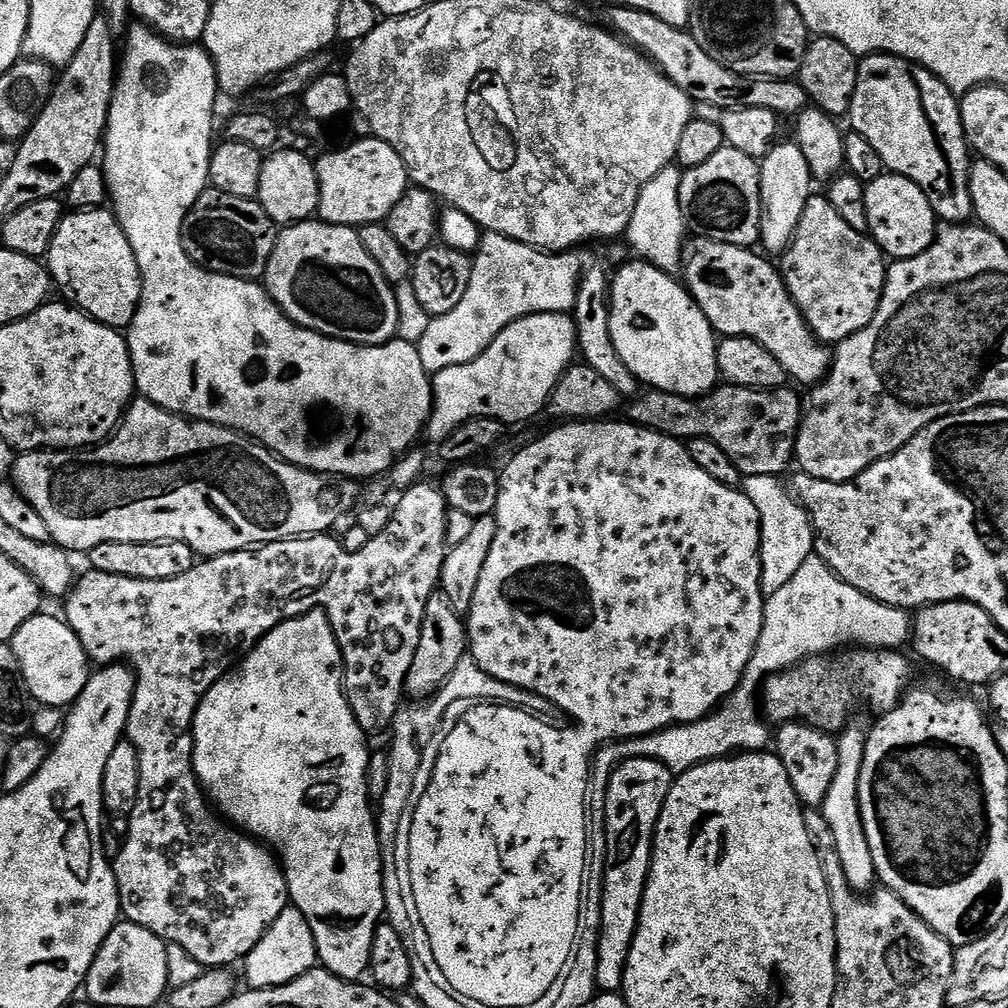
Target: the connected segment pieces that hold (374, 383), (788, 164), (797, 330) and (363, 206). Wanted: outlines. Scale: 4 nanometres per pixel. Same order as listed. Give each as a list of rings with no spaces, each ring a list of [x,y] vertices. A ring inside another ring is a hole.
[[[139,22],[129,27],[122,43],[124,43],[124,50],[122,46],[122,55],[118,60],[116,74],[116,89],[112,95],[112,105],[108,115],[108,128],[104,132],[102,167],[108,187],[111,211],[116,221],[122,226],[140,267],[140,285],[142,286],[140,305],[126,332],[128,352],[132,355],[132,375],[136,378],[135,391],[143,399],[154,402],[168,412],[177,413],[190,420],[231,428],[233,432],[241,433],[263,444],[269,452],[279,456],[286,463],[296,464],[299,468],[308,469],[309,472],[343,476],[357,482],[364,482],[367,476],[370,476],[369,478],[383,477],[395,462],[417,443],[415,440],[422,436],[428,417],[432,415],[433,377],[426,370],[426,366],[422,366],[419,347],[399,338],[393,338],[386,344],[351,344],[345,340],[323,336],[292,321],[259,283],[207,272],[205,268],[200,268],[191,260],[182,246],[182,226],[186,214],[196,205],[196,199],[210,184],[208,175],[214,151],[212,115],[216,112],[216,96],[218,97],[216,67],[212,57],[204,51],[203,47],[166,40],[148,25]]]
[[[777,142],[759,161],[760,166],[760,244],[769,257],[779,257],[792,243],[806,202],[814,194],[812,171],[794,142]]]
[[[703,238],[695,241],[692,253],[687,253],[682,264],[682,280],[693,300],[706,314],[706,318],[712,323],[721,337],[745,336],[754,342],[758,342],[778,362],[782,362],[782,370],[786,370],[789,381],[797,380],[800,384],[815,386],[828,375],[828,369],[832,366],[833,353],[829,345],[816,339],[815,334],[808,329],[808,323],[804,320],[804,314],[794,302],[794,298],[784,285],[784,279],[780,277],[780,269],[771,259],[765,258],[759,251],[752,248],[739,248],[733,244],[723,244]]]
[[[357,139],[349,148],[328,152],[315,161],[320,187],[319,219],[326,224],[379,224],[387,221],[398,198],[408,191],[410,181],[402,158],[386,142]]]

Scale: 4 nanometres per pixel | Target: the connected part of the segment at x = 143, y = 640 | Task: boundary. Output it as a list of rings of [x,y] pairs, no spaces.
[[[417,482],[411,487],[403,489],[401,498],[392,508],[392,517],[386,526],[376,536],[368,537],[366,546],[359,550],[358,554],[346,554],[342,550],[339,539],[332,534],[318,536],[306,536],[299,540],[279,540],[273,544],[261,544],[251,550],[242,552],[227,552],[221,556],[210,556],[201,559],[186,574],[178,574],[178,578],[170,578],[162,582],[146,582],[138,578],[122,578],[118,574],[102,574],[101,572],[85,571],[85,576],[73,583],[66,599],[63,601],[63,619],[78,634],[78,642],[82,642],[84,652],[89,661],[96,666],[107,666],[127,662],[135,677],[136,689],[132,695],[132,705],[128,711],[128,726],[126,738],[132,744],[138,758],[138,798],[130,808],[128,835],[123,837],[122,847],[118,858],[114,862],[116,873],[116,885],[120,891],[120,910],[123,919],[130,924],[137,924],[164,941],[165,944],[177,944],[190,954],[205,969],[228,968],[232,963],[243,961],[244,957],[258,946],[258,942],[270,930],[274,918],[282,914],[284,908],[289,907],[288,883],[284,877],[284,869],[277,857],[263,843],[257,842],[253,837],[229,826],[213,809],[206,799],[206,793],[200,787],[200,781],[196,778],[196,771],[192,765],[192,719],[196,717],[196,707],[199,706],[202,697],[208,693],[210,686],[218,682],[225,672],[233,667],[232,656],[239,657],[246,654],[253,646],[264,637],[274,626],[278,626],[283,620],[293,620],[296,616],[304,616],[313,608],[323,608],[332,623],[332,629],[336,635],[336,641],[340,647],[340,653],[344,659],[344,696],[348,699],[350,710],[354,718],[360,723],[365,733],[380,732],[389,727],[395,721],[397,712],[401,711],[400,699],[405,699],[406,674],[410,670],[410,662],[414,662],[414,650],[418,650],[418,638],[422,630],[422,614],[426,610],[426,602],[437,591],[440,583],[440,571],[443,568],[446,545],[444,543],[444,530],[448,517],[448,503],[444,501],[444,493],[439,487],[432,484]]]

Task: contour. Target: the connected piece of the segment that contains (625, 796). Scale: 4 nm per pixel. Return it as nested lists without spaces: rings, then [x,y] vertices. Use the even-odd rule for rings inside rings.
[[[638,758],[627,760],[614,770],[608,783],[604,799],[604,879],[599,889],[600,896],[600,936],[596,940],[596,986],[600,992],[620,992],[624,983],[624,967],[628,961],[628,951],[634,942],[634,934],[640,917],[640,903],[644,897],[644,887],[648,881],[648,868],[652,864],[652,836],[662,806],[668,797],[670,773],[668,767],[656,760]]]

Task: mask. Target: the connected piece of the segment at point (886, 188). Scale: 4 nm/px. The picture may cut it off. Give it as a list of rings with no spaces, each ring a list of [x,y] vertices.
[[[885,174],[866,185],[866,218],[868,232],[885,257],[893,261],[909,260],[936,241],[938,221],[926,194],[910,178]]]

